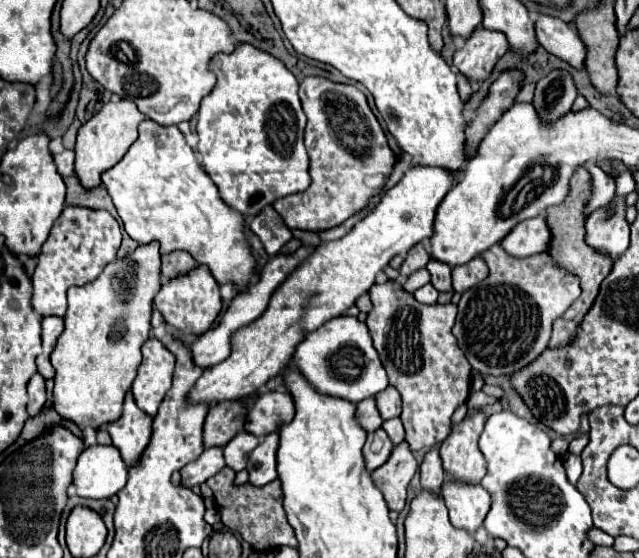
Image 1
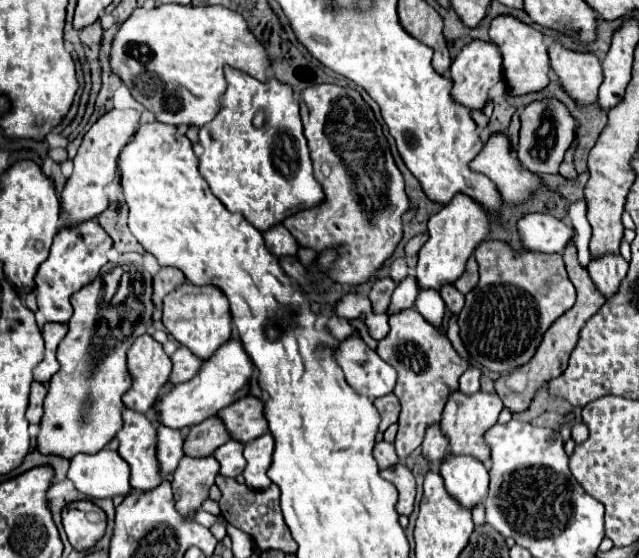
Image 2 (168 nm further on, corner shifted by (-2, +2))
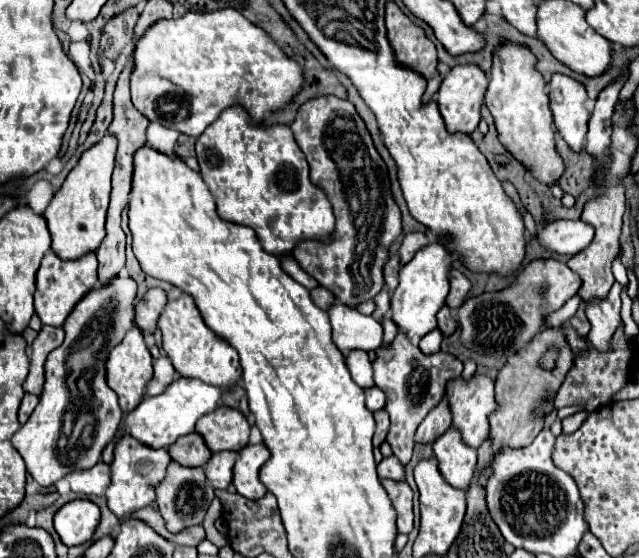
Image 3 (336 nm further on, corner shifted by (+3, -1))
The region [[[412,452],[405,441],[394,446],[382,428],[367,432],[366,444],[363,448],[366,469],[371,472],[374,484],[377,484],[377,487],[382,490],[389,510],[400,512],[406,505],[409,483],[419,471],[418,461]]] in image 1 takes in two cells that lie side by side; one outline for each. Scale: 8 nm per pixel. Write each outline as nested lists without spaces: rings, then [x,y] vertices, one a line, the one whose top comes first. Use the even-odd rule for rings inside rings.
[[[380,428],[373,432],[367,432],[363,454],[368,472],[375,471],[377,467],[384,465],[392,454],[394,447],[384,429]]]
[[[405,441],[395,445],[388,461],[375,471],[371,471],[372,480],[382,490],[389,510],[402,511],[406,505],[407,489],[419,464],[413,451]]]

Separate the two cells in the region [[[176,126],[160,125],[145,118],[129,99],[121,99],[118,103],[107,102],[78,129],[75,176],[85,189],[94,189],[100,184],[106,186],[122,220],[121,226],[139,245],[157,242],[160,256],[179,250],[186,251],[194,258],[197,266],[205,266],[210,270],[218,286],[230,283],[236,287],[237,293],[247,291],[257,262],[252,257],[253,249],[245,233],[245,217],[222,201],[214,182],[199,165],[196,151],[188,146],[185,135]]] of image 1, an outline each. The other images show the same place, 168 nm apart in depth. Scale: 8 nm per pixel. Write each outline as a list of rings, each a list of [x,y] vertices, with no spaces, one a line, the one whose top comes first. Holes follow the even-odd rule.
[[[129,99],[118,103],[107,102],[78,129],[75,142],[74,172],[80,185],[85,189],[94,189],[102,184],[101,175],[114,167],[139,137],[139,124],[145,115]]]
[[[143,119],[139,124],[138,139],[132,143],[121,161],[101,175],[102,184],[114,202],[124,231],[139,245],[157,242],[160,256],[179,250],[186,251],[194,258],[197,266],[205,266],[210,270],[218,286],[230,283],[236,287],[237,293],[247,291],[257,262],[252,257],[253,249],[245,233],[245,217],[222,201],[214,182],[199,165],[196,151],[188,146],[185,135],[176,126],[160,125],[152,119]]]

